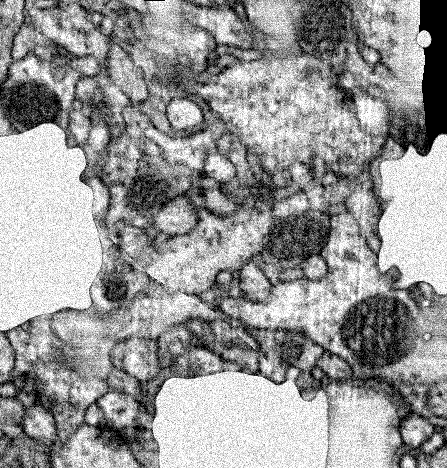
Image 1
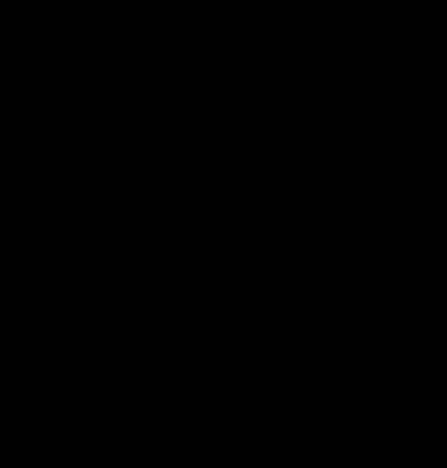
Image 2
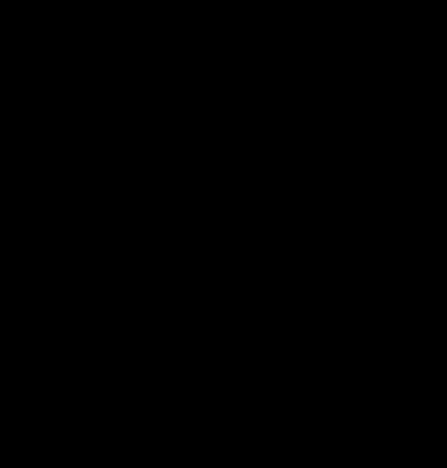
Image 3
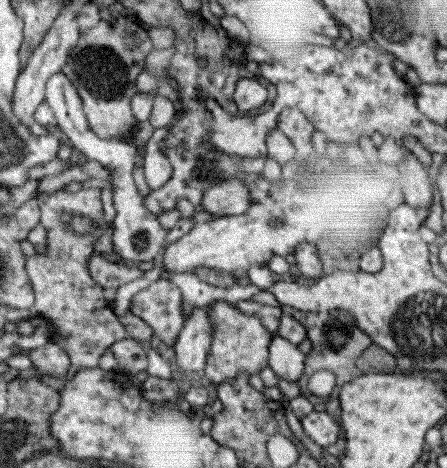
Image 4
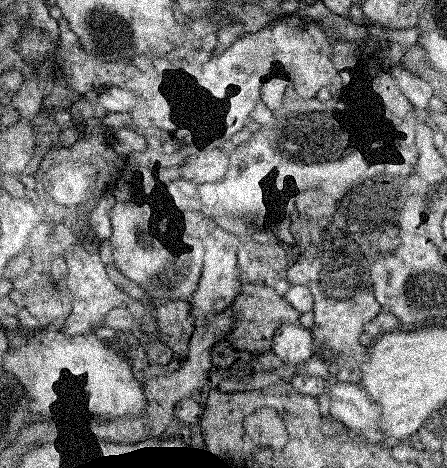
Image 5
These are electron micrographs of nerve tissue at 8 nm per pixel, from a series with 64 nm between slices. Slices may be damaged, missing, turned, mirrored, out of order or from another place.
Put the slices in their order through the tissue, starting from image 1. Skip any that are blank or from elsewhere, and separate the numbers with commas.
1, 4, 5

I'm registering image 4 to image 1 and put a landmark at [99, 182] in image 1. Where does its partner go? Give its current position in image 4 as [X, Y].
[161, 155]

